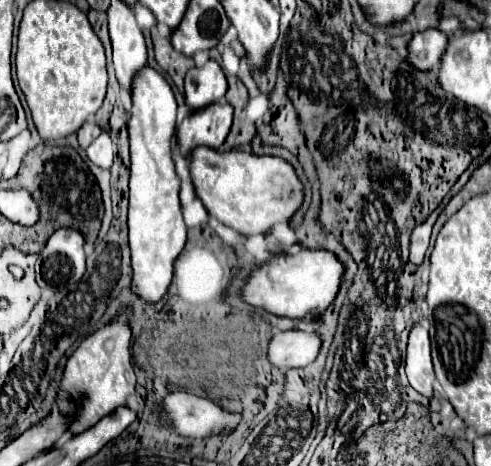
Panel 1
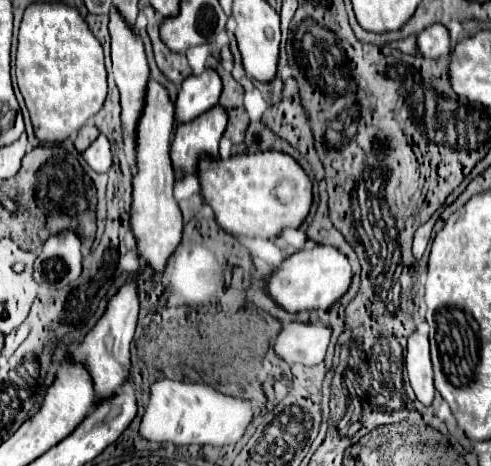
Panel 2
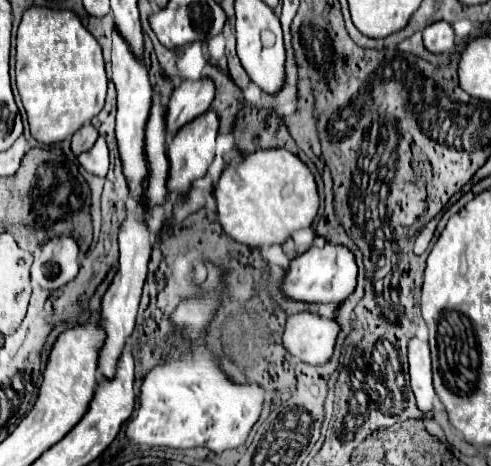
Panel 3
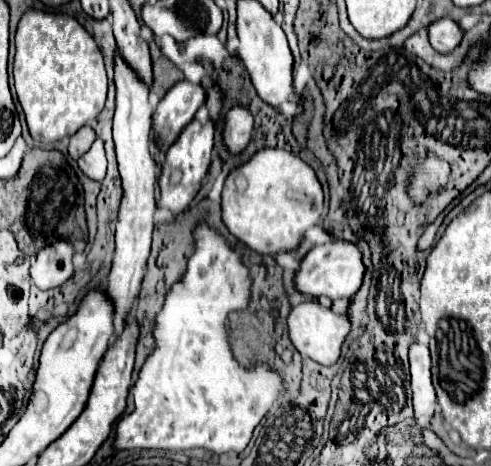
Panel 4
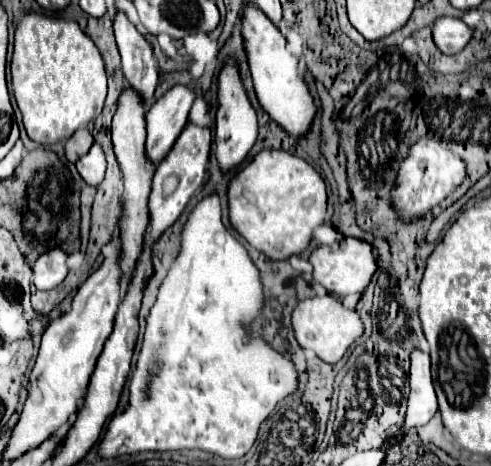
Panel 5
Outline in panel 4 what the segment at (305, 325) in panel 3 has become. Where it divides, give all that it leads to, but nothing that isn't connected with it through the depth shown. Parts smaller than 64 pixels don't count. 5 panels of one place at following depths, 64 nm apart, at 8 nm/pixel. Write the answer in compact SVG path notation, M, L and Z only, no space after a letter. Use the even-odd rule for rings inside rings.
M306 300L292 308L292 312L288 316L288 332L290 332L290 340L292 340L294 348L302 356L308 356L324 366L332 366L338 362L342 344L346 342L348 334L352 332L352 322L350 322L348 314L336 314L332 310L332 306L326 306L318 300Z

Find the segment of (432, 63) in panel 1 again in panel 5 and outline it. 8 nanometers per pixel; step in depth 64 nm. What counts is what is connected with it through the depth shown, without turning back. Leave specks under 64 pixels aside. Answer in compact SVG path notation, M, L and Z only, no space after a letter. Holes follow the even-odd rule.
M438 18L434 22L434 42L444 54L458 54L464 50L464 46L472 40L474 30L464 24L460 18Z

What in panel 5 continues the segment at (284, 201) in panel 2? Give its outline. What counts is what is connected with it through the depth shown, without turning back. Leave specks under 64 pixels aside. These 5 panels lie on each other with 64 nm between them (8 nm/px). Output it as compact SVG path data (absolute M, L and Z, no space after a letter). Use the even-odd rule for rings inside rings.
M262 150L238 172L228 186L230 224L248 240L250 246L272 260L288 260L302 254L312 232L324 222L328 194L322 176L302 158L284 150Z

